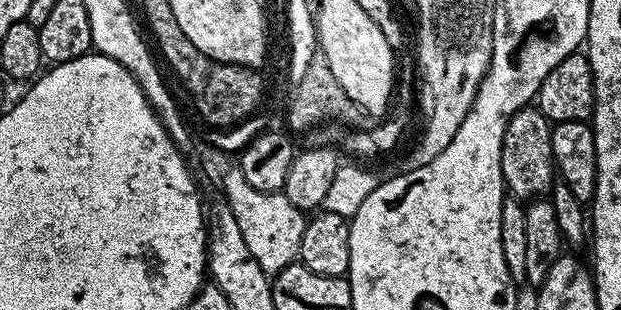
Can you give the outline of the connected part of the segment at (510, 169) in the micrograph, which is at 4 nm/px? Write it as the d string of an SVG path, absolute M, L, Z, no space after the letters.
M536 105L524 107L510 115L501 146L501 181L512 198L532 201L548 196L552 192L555 182L551 153L552 132L553 124Z

